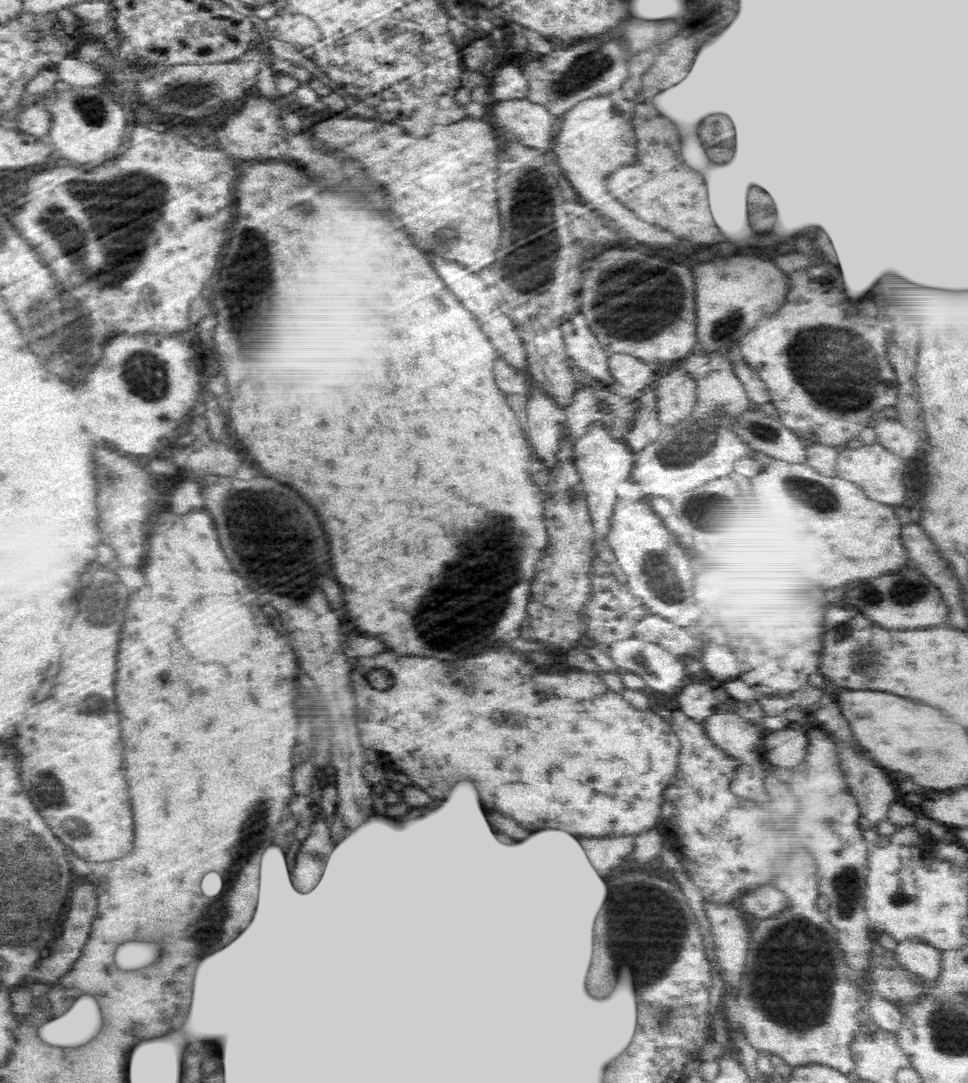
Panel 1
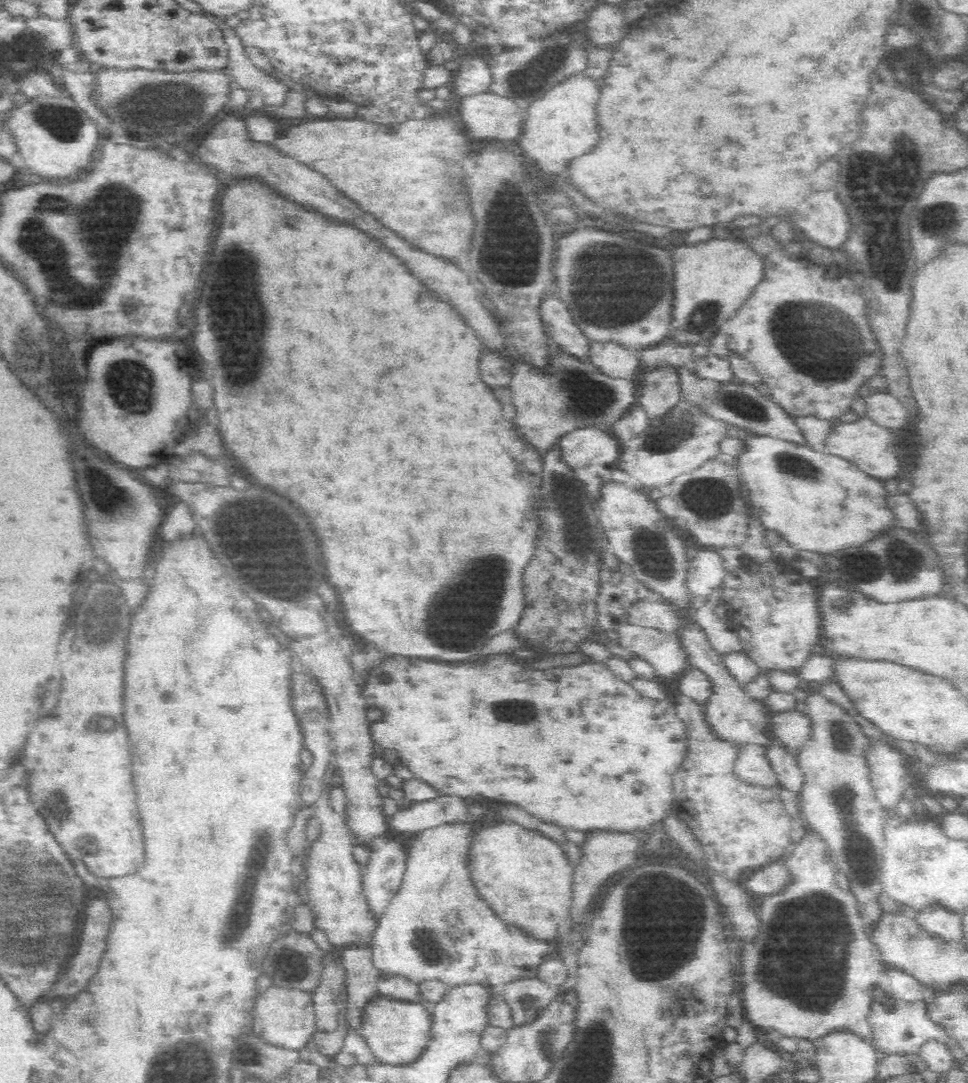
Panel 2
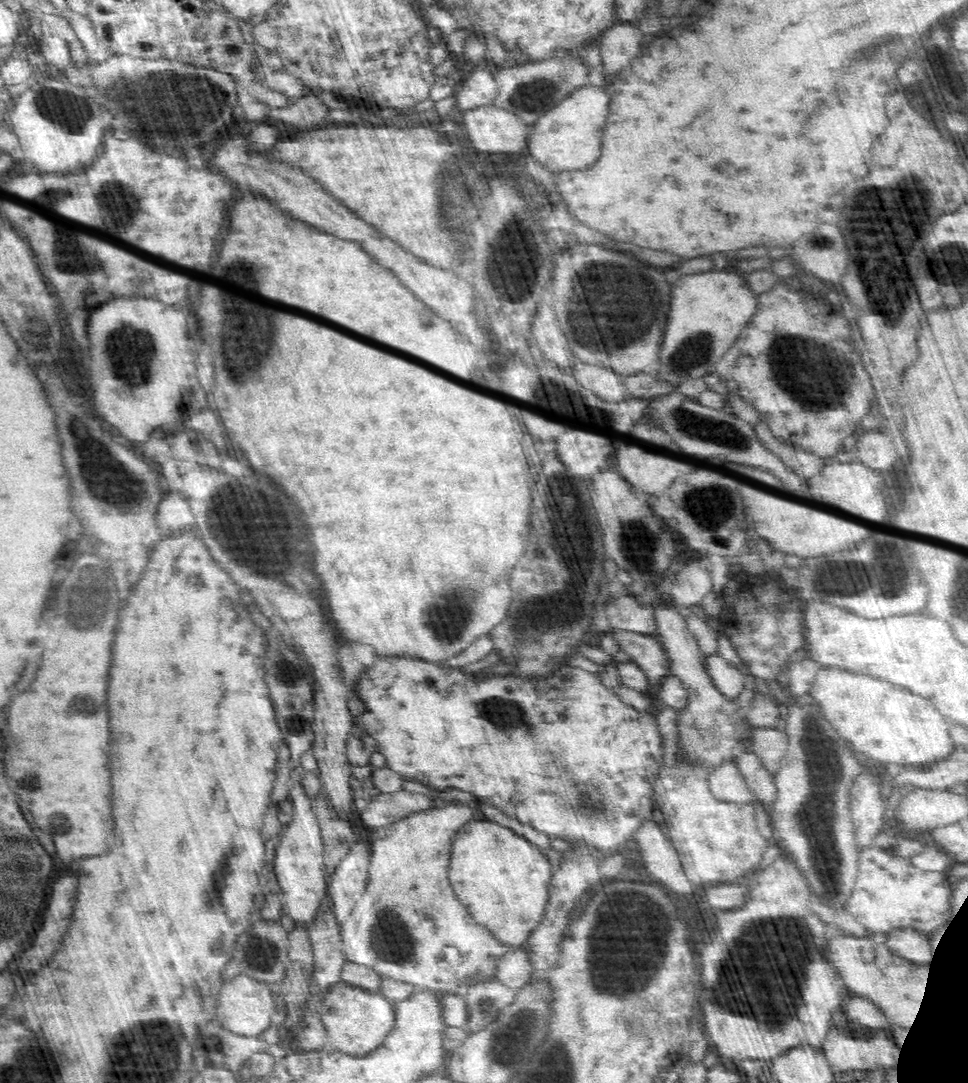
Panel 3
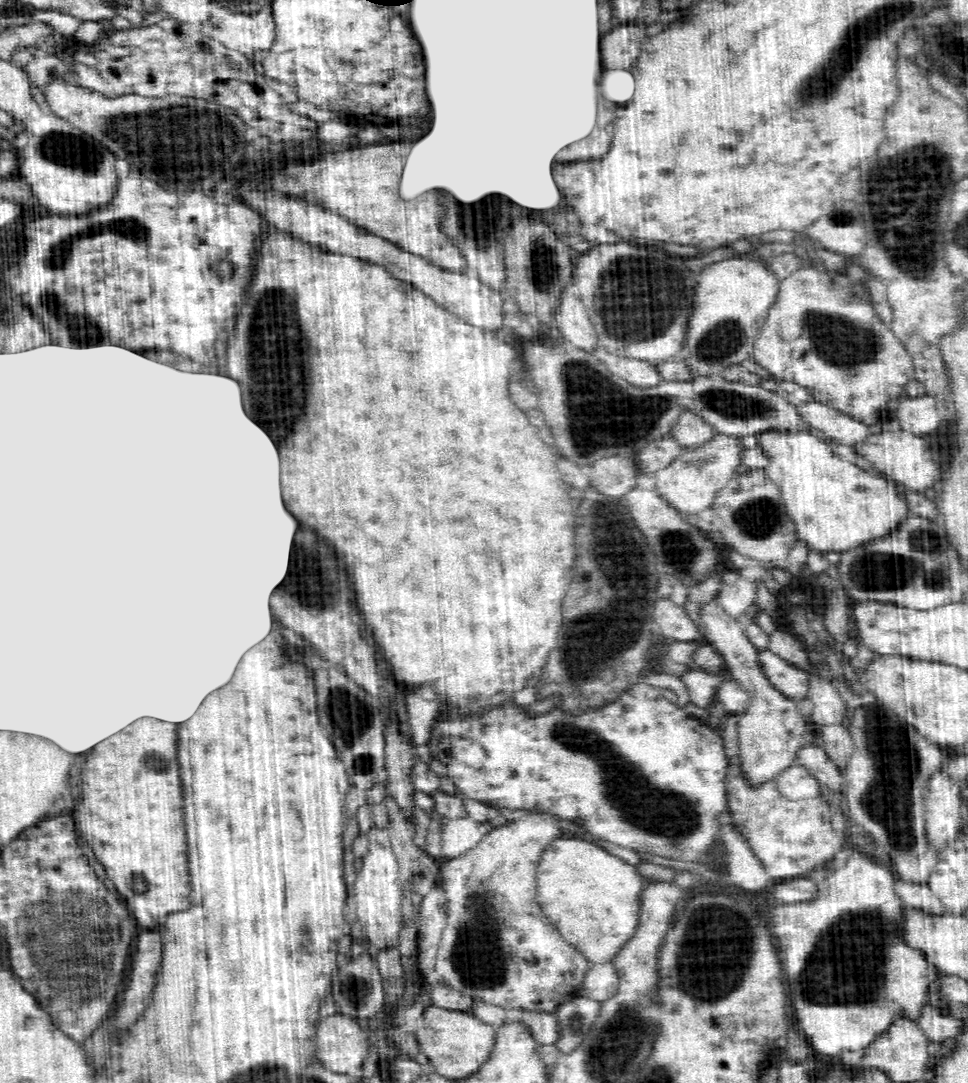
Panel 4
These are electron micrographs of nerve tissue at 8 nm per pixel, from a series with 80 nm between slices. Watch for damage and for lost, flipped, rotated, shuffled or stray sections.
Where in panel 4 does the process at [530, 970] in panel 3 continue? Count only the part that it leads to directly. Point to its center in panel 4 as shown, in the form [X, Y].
[603, 982]

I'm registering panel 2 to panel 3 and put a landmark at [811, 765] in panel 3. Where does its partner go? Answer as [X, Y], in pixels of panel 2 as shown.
[833, 745]

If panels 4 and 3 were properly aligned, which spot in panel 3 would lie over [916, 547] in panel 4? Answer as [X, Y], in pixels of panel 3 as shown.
[870, 553]

